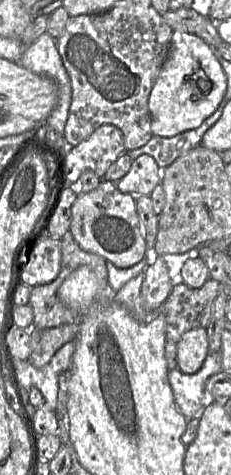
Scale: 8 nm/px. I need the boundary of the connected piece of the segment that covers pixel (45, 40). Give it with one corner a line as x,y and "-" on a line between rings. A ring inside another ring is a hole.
48,32
42,34
35,42
25,47
21,65
33,73
51,78
56,83
58,102
41,126
47,125
64,134
72,101
72,87
58,51
57,40

